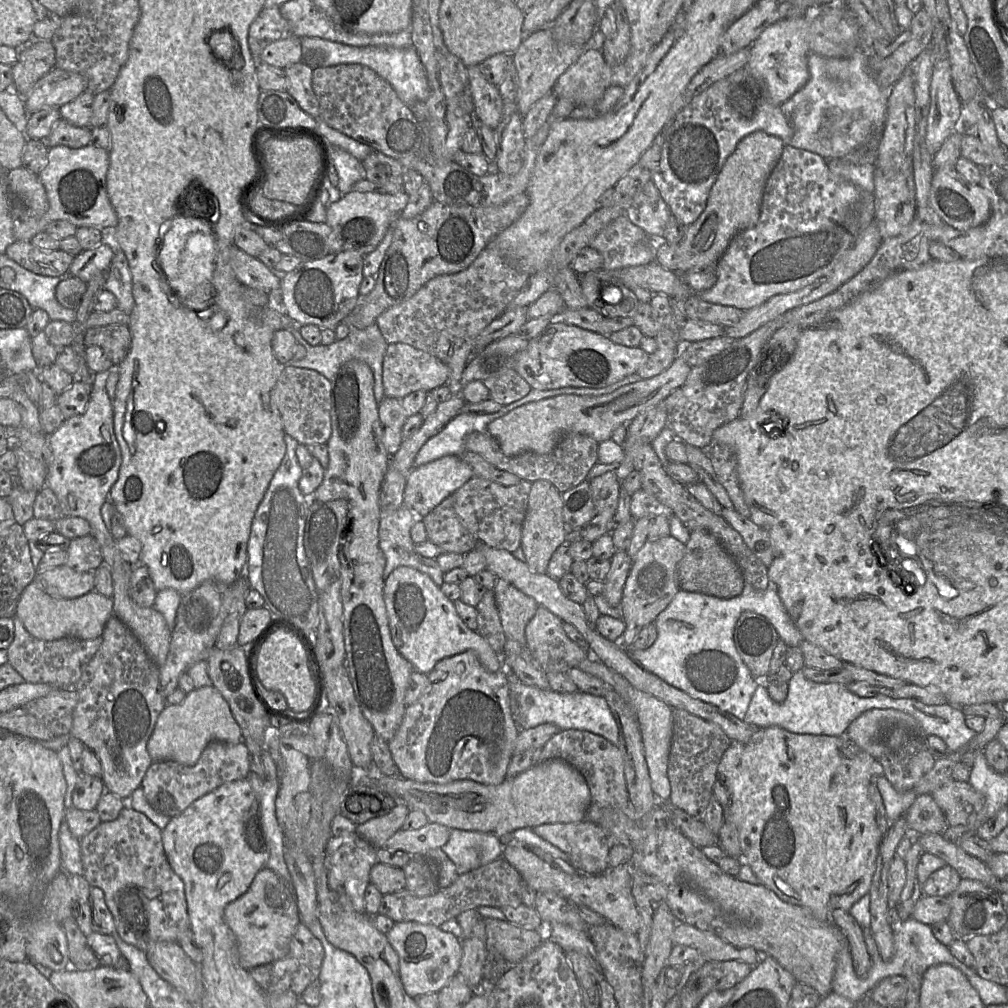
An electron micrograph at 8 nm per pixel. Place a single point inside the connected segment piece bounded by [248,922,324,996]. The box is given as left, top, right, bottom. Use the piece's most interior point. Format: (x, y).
(301, 966)

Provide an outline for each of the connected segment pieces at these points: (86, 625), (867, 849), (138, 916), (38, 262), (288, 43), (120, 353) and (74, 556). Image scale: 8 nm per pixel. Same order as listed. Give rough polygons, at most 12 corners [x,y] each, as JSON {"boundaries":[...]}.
{"boundaries":[[[35,579],[15,615],[40,640],[102,637],[113,600],[56,599]],[[760,728],[713,796],[741,862],[821,920],[870,891],[879,761]],[[123,808],[80,839],[121,939],[190,929],[161,831]],[[16,240],[4,253],[42,276],[65,277],[74,256]],[[301,39],[268,45],[259,62],[286,69],[303,61]],[[126,324],[84,332],[86,347],[101,347],[114,366],[127,356]],[[95,537],[70,541],[66,566],[94,572],[103,556]]]}

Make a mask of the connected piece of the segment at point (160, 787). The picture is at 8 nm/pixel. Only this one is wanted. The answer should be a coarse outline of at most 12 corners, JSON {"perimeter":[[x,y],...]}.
{"perimeter":[[212,741],[194,765],[152,762],[140,787],[174,818],[225,783],[246,779],[244,742]]}

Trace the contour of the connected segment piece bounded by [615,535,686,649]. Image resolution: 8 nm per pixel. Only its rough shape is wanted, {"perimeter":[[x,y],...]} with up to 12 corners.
{"perimeter":[[645,544],[620,602],[627,649],[679,591],[685,544]]}

